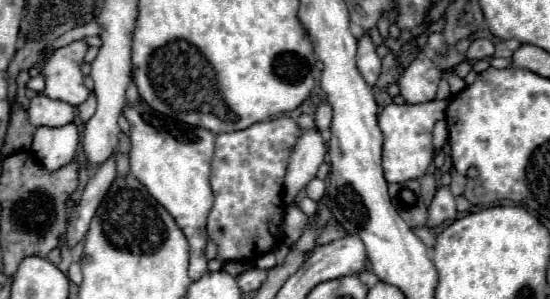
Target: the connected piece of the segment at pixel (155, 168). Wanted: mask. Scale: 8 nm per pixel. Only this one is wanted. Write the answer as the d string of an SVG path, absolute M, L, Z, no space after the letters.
M139 100L139 106L125 108L131 122L131 174L145 184L149 194L173 216L191 246L189 276L199 280L207 272L207 216L213 206L213 192L209 186L209 162L215 148L215 134L205 128L195 128L161 116Z

